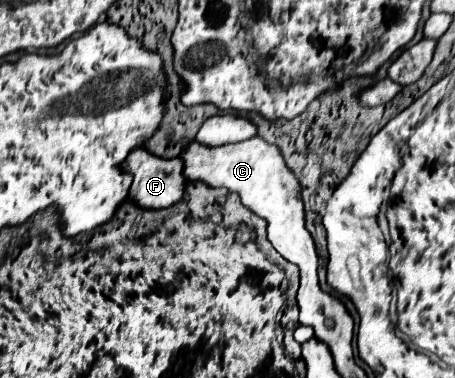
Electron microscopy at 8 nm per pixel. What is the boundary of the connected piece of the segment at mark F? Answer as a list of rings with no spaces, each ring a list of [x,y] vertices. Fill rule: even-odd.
[[[134,148],[128,154],[128,160],[124,164],[120,164],[122,172],[132,174],[132,186],[128,192],[128,200],[134,202],[138,208],[144,210],[158,210],[158,208],[168,208],[172,204],[176,204],[186,188],[186,178],[182,176],[182,164],[178,158],[172,160],[160,160],[158,156],[152,156],[146,148]]]

